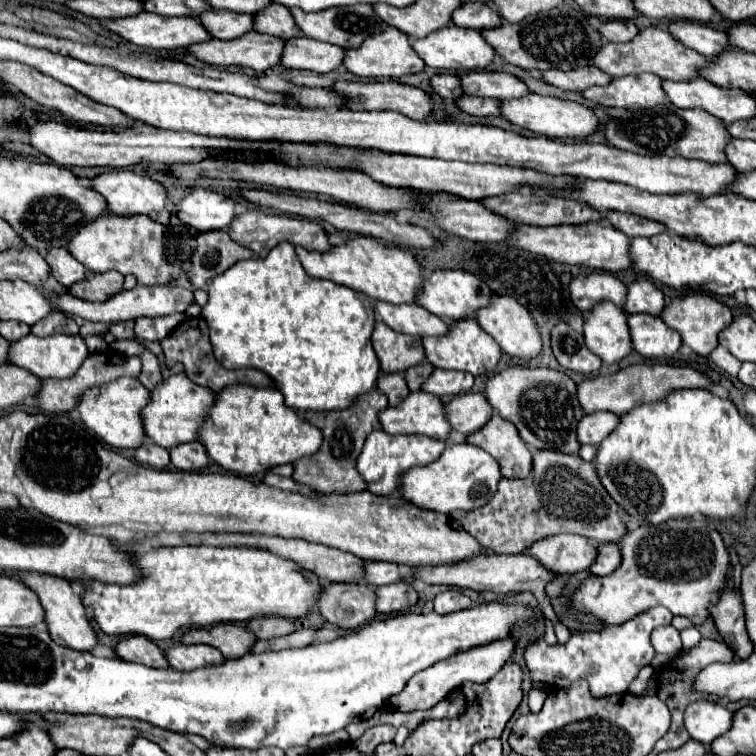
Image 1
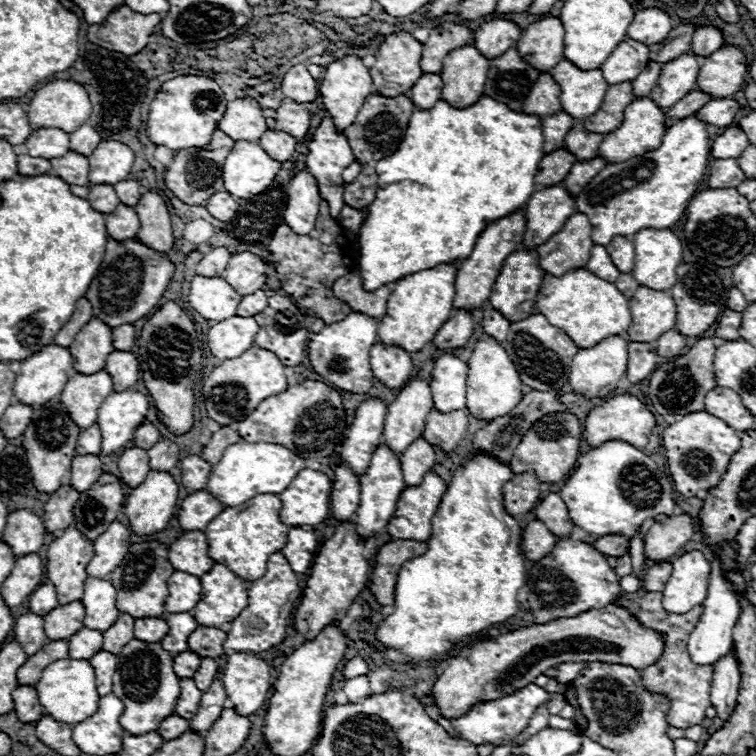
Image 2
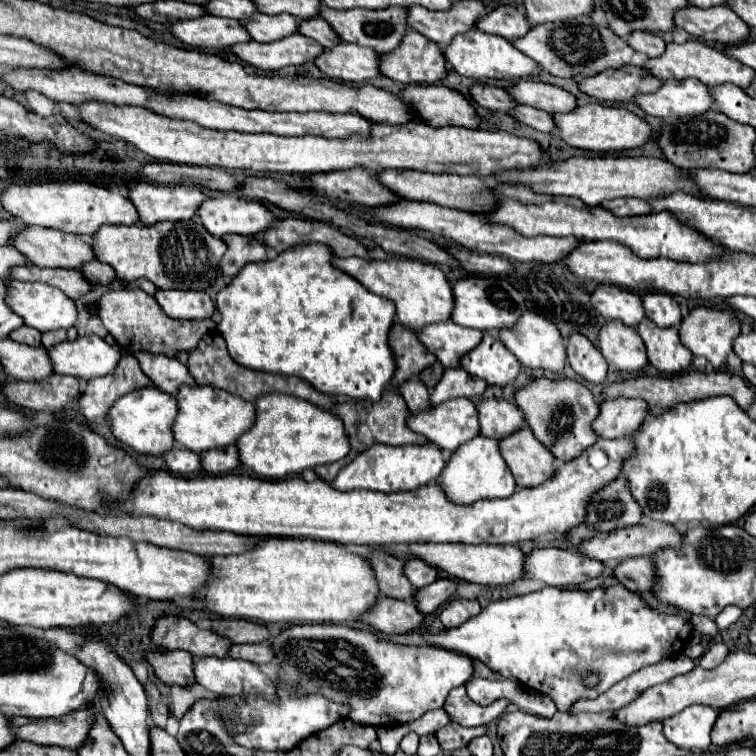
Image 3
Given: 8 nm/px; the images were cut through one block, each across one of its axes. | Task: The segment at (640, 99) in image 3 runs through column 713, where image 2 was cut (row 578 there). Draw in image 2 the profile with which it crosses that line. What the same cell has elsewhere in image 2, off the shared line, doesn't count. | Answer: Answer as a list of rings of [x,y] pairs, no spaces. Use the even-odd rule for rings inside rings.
[[[112,522],[108,530],[94,540],[94,558],[86,566],[86,574],[106,580],[124,560],[128,548],[130,548],[130,530],[120,522]]]

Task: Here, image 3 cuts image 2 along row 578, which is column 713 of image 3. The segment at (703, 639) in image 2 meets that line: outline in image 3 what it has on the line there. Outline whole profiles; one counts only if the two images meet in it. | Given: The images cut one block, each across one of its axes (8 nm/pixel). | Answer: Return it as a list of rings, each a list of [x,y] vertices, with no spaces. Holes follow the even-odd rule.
[[[702,704],[688,706],[676,716],[664,720],[664,734],[678,748],[706,750],[710,746],[710,732],[716,718],[718,712],[714,712],[714,708]]]

